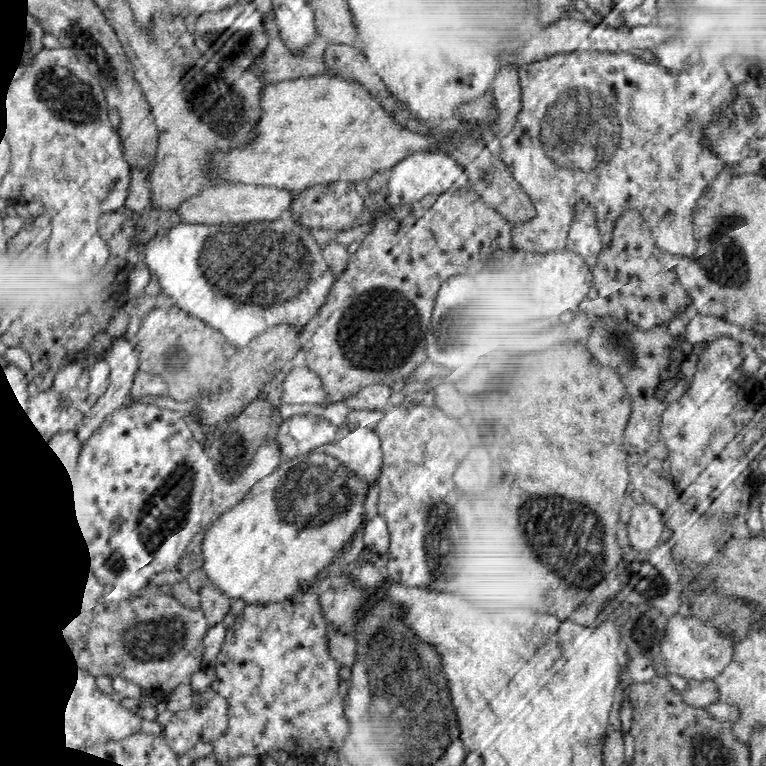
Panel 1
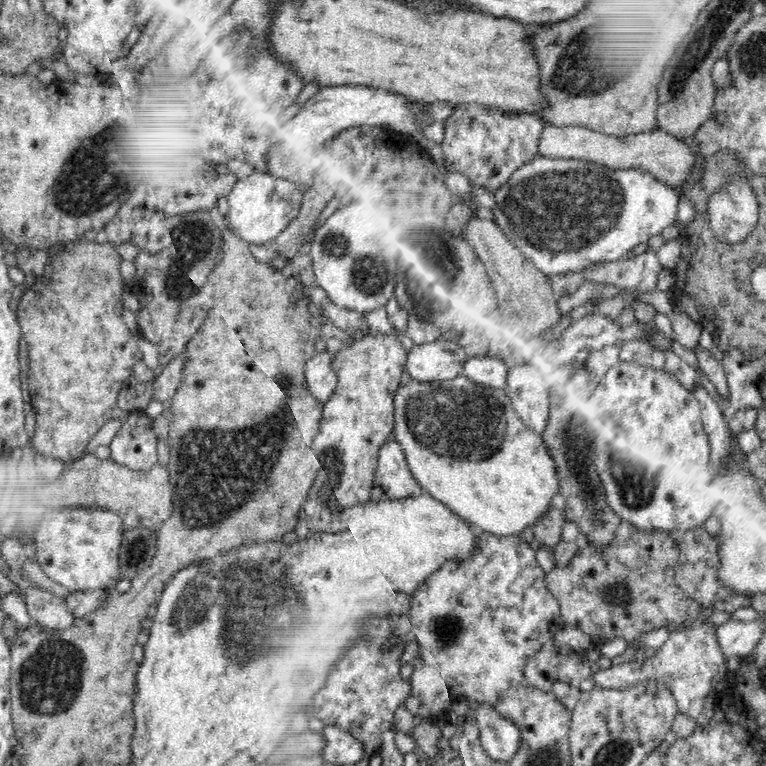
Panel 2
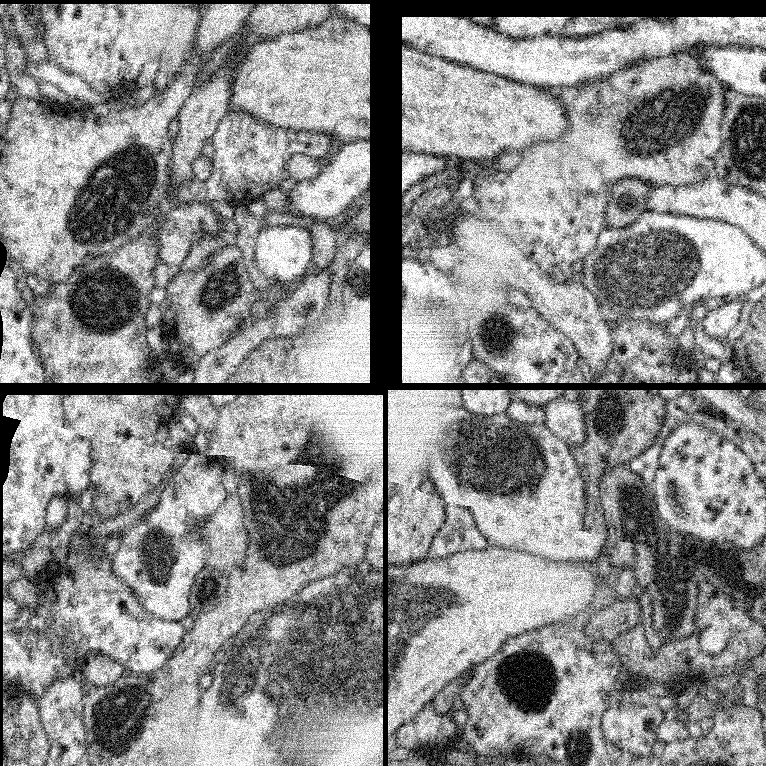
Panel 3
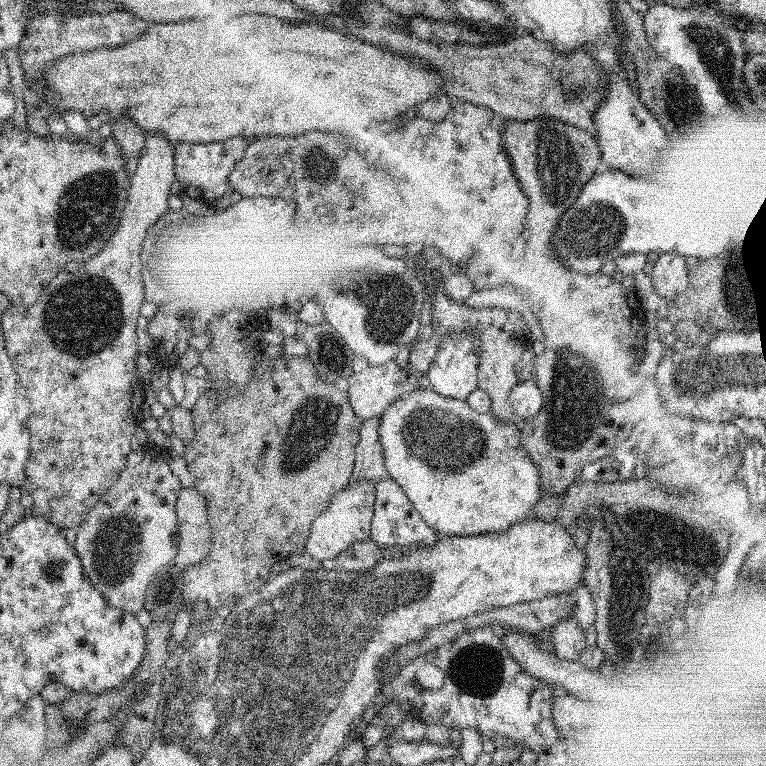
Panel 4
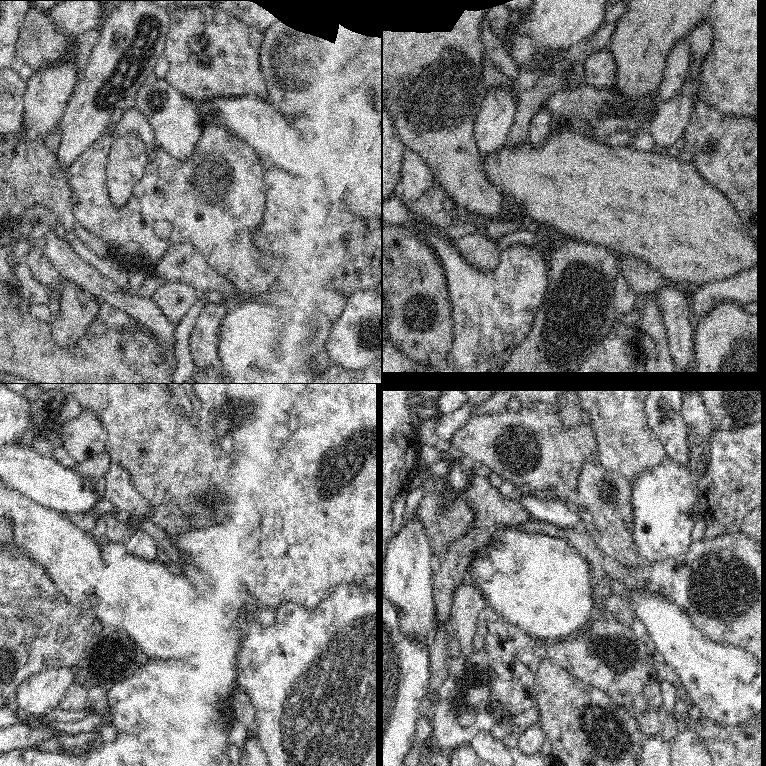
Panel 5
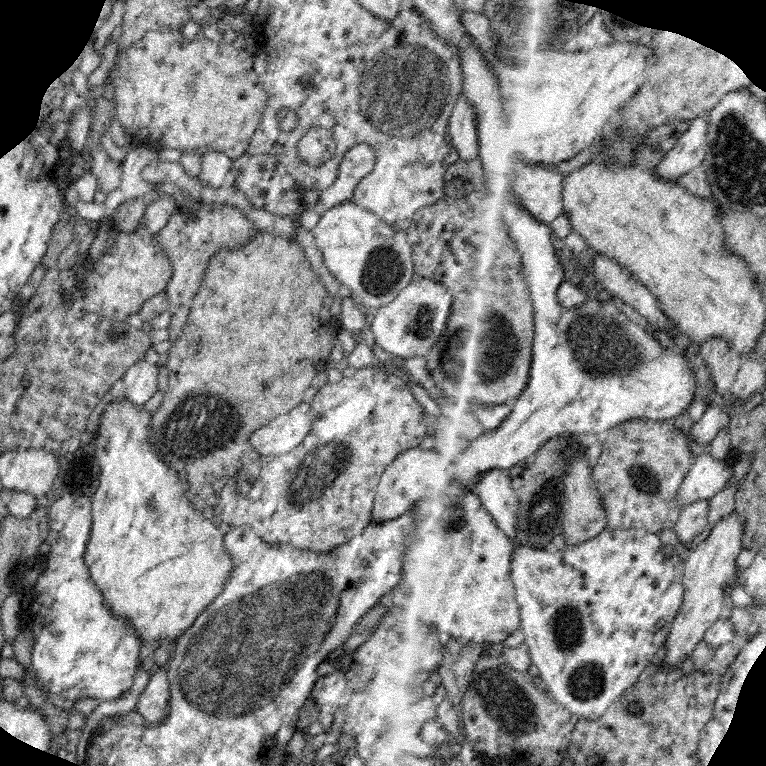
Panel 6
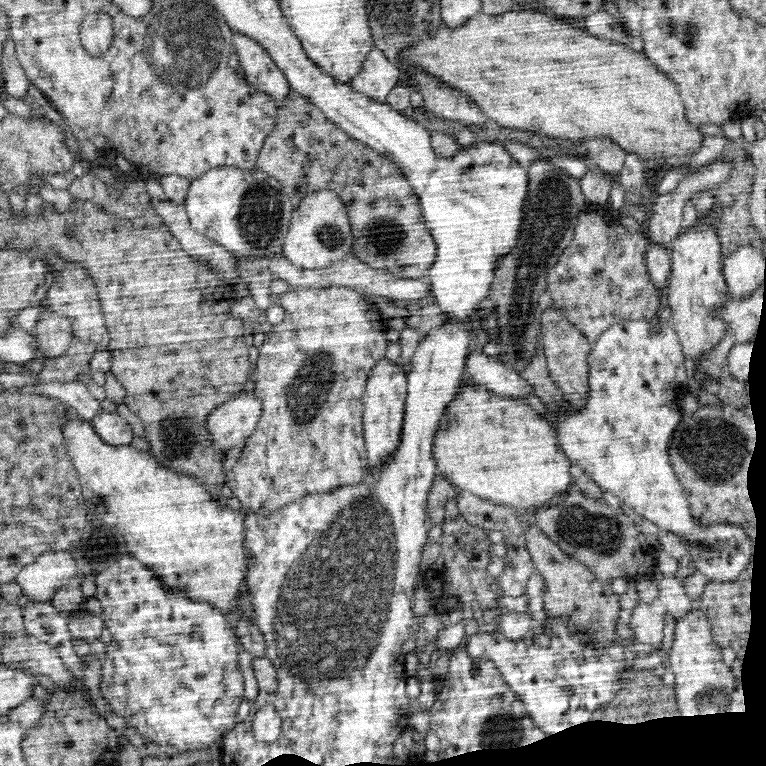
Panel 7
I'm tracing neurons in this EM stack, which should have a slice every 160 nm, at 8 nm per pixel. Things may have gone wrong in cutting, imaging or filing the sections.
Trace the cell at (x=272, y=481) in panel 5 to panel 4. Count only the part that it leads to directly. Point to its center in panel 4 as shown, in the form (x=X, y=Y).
(x=349, y=519)

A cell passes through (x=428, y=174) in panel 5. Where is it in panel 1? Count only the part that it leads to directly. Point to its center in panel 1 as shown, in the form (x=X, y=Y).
(x=425, y=173)

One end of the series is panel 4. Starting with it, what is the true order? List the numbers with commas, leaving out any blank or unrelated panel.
4, 3, 2, 1, 6, 7, 5

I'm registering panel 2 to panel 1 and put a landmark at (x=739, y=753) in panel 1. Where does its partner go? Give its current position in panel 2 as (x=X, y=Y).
(x=28, y=667)

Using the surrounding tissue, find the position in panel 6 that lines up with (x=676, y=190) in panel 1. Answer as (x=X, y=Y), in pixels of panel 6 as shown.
(x=292, y=90)

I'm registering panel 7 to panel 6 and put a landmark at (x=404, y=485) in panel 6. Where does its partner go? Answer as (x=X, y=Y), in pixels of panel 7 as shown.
(x=384, y=384)

